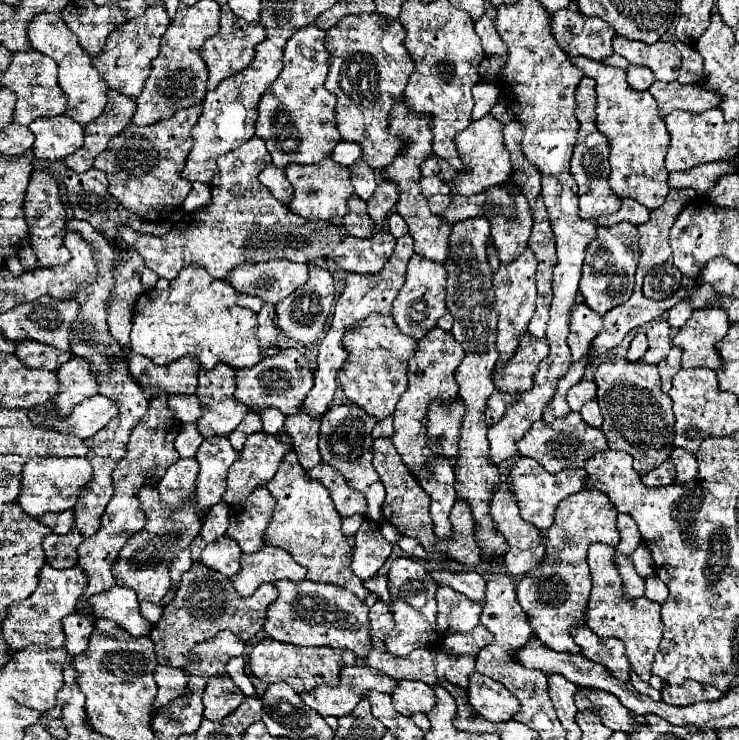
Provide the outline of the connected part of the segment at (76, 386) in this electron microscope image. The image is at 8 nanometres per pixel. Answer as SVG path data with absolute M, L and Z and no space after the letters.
M71 356L69 362L59 366L57 378L59 378L59 394L53 396L47 404L43 404L45 408L55 408L63 414L69 414L73 406L97 394L97 380L89 372L89 362L83 358Z

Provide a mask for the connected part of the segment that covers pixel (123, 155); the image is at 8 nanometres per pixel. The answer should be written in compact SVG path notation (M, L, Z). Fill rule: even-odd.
M203 100L195 102L191 108L177 110L169 120L151 126L129 124L121 134L111 138L107 148L95 158L93 166L103 170L109 178L109 194L127 210L149 222L161 222L187 198L191 182L181 178L181 170L193 148L191 130L201 116L201 106Z

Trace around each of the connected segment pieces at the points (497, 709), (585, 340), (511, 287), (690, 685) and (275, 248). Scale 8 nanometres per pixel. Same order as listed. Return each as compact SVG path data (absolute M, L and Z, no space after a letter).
M475 672L469 678L469 702L489 722L507 722L519 712L517 698L495 680Z
M583 302L573 304L569 338L567 338L573 362L577 362L589 352L591 342L601 332L601 328L603 328L603 318L599 314L593 314L593 310L589 310L589 306L585 306Z
M525 248L517 258L513 258L507 264L501 264L493 278L493 290L495 290L495 310L499 312L499 328L497 328L497 350L499 360L505 362L511 358L511 354L517 350L521 334L527 330L527 324L535 312L535 270L537 270L537 258L535 254Z
M687 680L685 684L681 686L665 686L661 690L661 696L663 696L663 702L667 704L673 704L673 706L687 706L687 704L693 704L693 702L701 702L701 700L717 700L719 696L723 696L717 688L711 688L711 686L703 686L703 684L697 684L697 682L691 682Z
M253 136L249 142L217 158L219 174L211 182L211 202L201 210L189 212L165 236L137 234L129 226L121 228L123 242L137 250L145 266L157 272L159 278L173 280L187 264L201 264L213 278L225 278L241 262L263 262L287 258L291 262L313 260L343 260L343 270L355 274L377 274L393 254L395 238L381 230L367 240L345 234L343 228L325 220L305 220L285 208L259 182L261 166L269 152L265 142Z

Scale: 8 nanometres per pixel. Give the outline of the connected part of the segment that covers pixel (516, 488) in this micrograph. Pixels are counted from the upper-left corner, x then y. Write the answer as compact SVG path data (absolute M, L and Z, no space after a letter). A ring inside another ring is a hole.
M521 456L515 462L515 466L511 468L511 472L509 472L509 488L515 494L515 500L517 500L521 518L525 522L531 522L539 530L549 528L553 524L553 516L555 516L557 504L563 498L567 498L567 496L583 490L585 488L585 480L587 480L587 474L585 474L583 468L577 468L577 470L561 470L559 474L553 476L539 462L535 462L533 458L525 458L525 456Z

